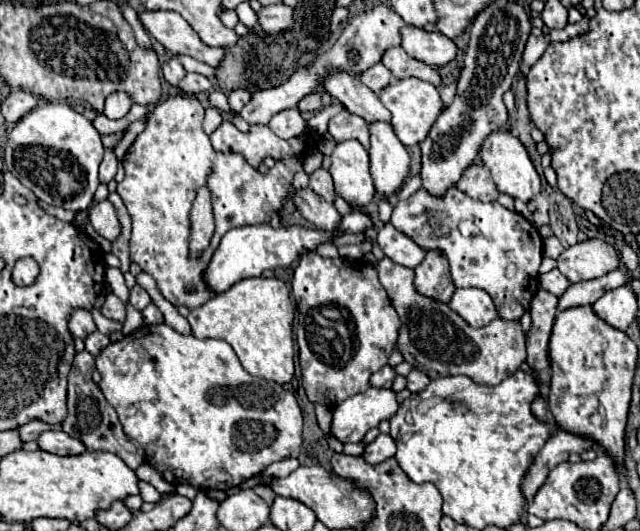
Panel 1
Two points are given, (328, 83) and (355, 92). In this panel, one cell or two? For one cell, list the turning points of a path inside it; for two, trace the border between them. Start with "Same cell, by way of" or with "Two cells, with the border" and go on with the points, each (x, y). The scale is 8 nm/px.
Same cell, by way of (349, 86)

